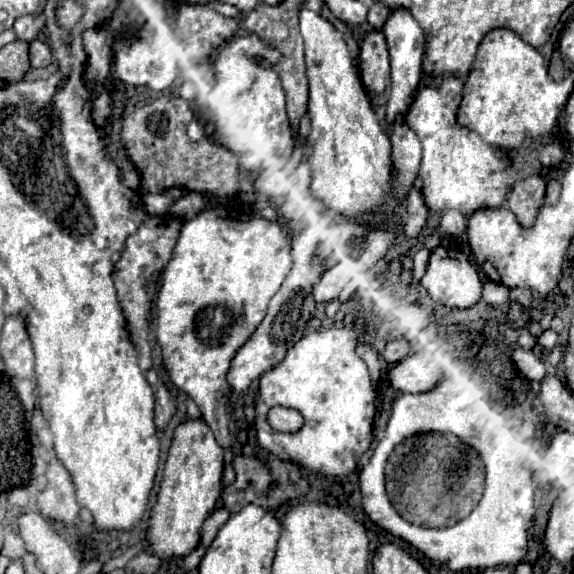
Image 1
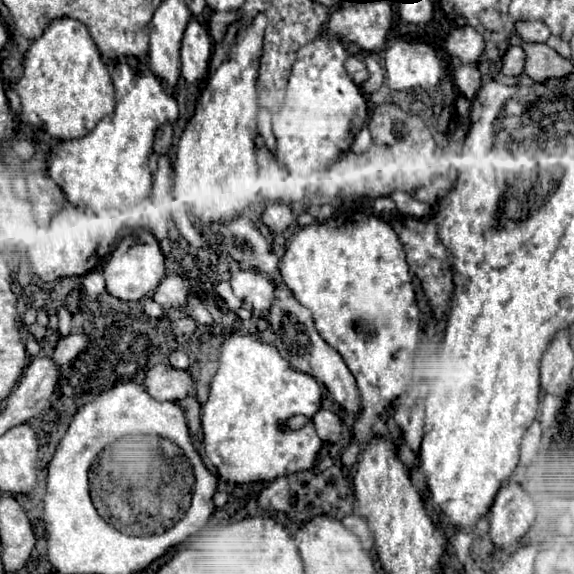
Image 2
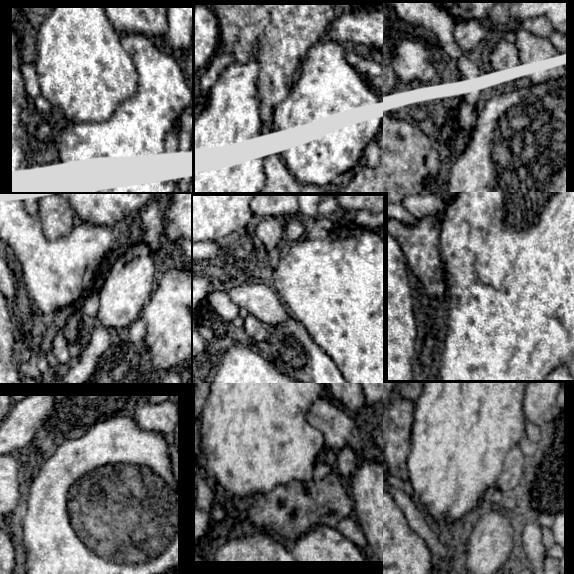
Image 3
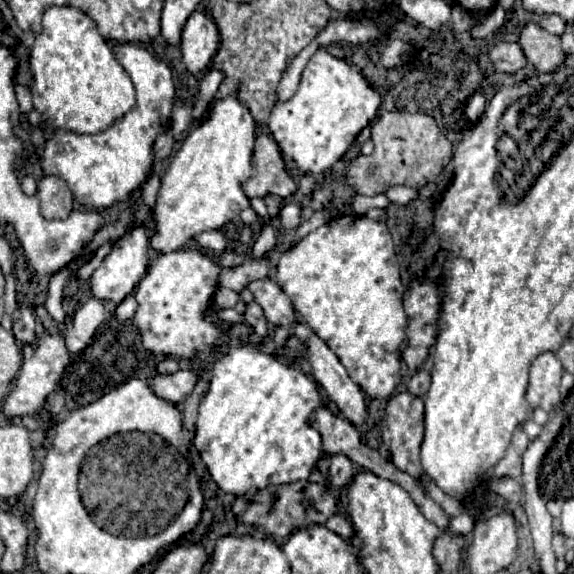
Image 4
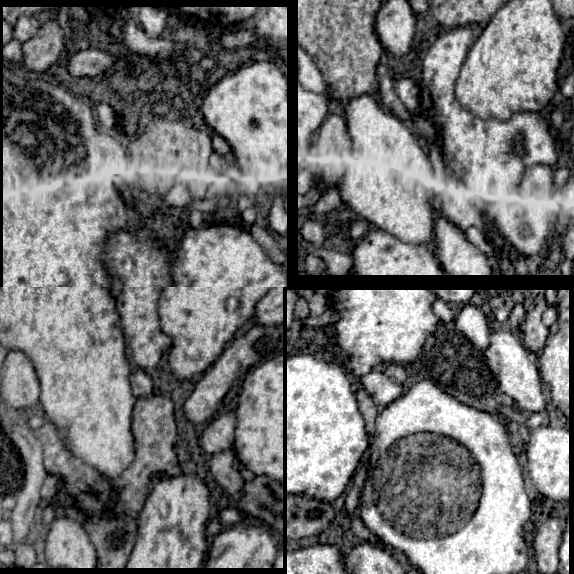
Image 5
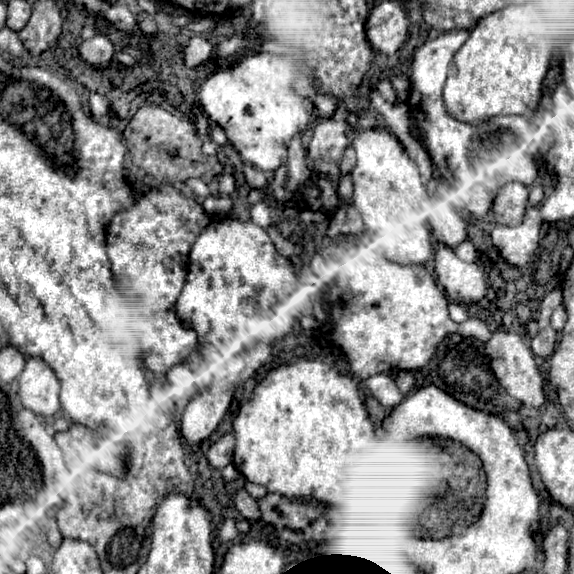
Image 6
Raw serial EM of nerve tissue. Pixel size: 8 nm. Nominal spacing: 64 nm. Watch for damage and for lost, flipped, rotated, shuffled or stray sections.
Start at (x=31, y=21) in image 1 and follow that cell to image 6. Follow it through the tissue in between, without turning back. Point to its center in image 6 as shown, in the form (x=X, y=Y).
(x=18, y=10)

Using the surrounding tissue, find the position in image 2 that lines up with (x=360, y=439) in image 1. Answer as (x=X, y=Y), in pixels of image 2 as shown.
(x=215, y=445)

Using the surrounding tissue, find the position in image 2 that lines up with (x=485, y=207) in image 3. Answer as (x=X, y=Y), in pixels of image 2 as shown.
(x=485, y=192)

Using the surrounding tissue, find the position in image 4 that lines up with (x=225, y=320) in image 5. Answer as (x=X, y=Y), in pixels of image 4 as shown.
(x=336, y=327)

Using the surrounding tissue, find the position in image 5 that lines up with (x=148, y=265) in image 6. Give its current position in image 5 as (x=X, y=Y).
(x=138, y=275)

